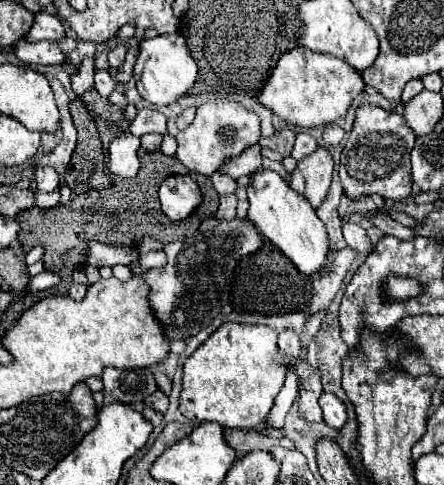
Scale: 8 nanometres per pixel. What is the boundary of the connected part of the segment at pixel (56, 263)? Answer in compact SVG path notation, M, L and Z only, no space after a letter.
M160 150L152 152L138 152L140 156L140 172L136 178L120 178L114 175L112 186L108 190L90 190L86 194L76 194L66 206L58 204L48 210L40 208L30 208L22 210L16 214L16 220L20 222L20 234L18 240L20 244L42 244L44 246L44 264L48 270L60 274L62 282L60 288L68 288L72 284L72 272L78 266L84 266L84 250L88 240L98 240L104 244L116 244L116 246L126 246L126 248L136 248L138 242L144 236L156 236L162 244L186 238L196 232L200 226L202 216L212 214L218 208L218 194L212 188L210 180L206 176L196 176L198 184L204 184L204 208L196 210L188 220L182 222L172 222L168 220L162 210L158 191L162 180L166 176L174 174L186 174L184 164L180 164L174 156L166 156Z

